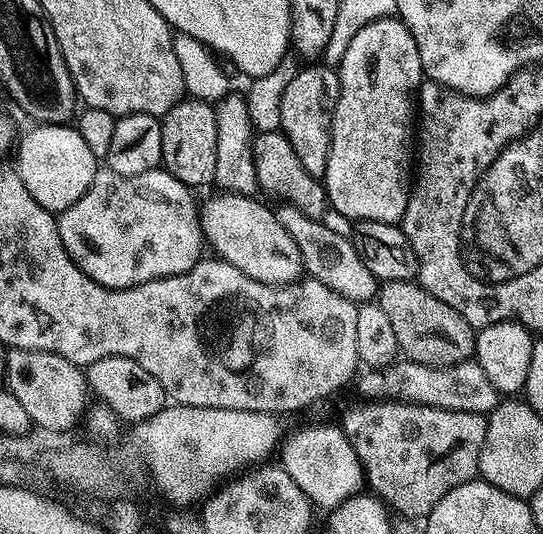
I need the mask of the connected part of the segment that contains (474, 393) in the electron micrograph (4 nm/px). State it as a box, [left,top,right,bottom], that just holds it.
[355,358,499,414]

